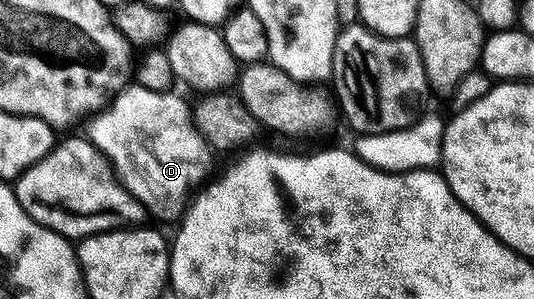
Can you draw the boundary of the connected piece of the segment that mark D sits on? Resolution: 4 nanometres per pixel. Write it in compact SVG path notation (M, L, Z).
M128 85L90 122L90 142L102 150L120 182L152 219L174 223L186 211L193 191L212 177L213 147L199 129L189 102L187 106L175 92L162 94Z

